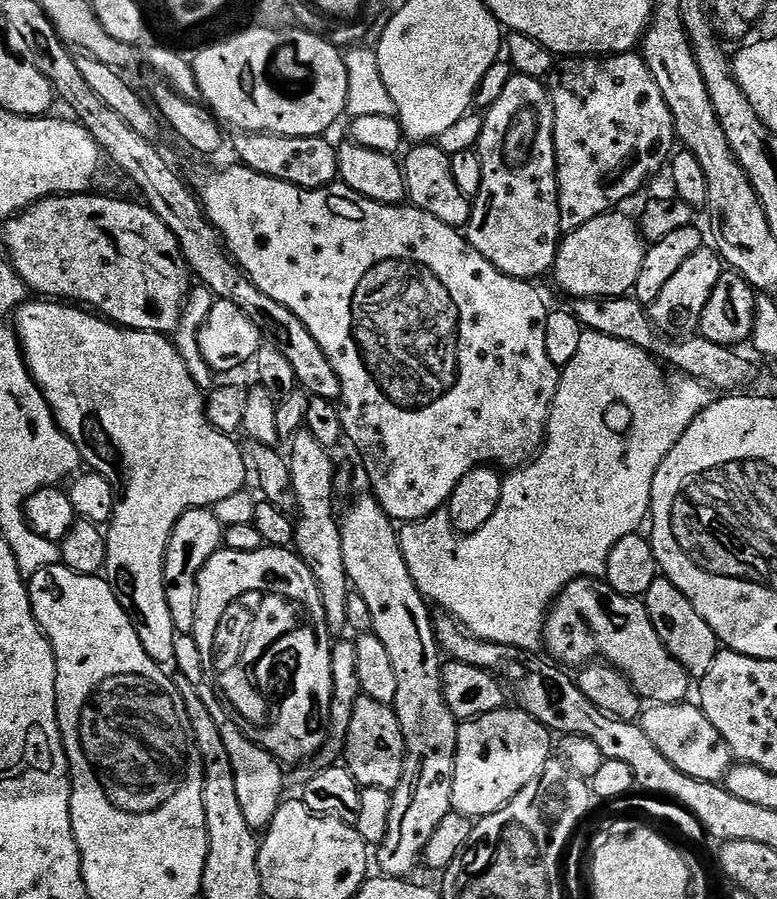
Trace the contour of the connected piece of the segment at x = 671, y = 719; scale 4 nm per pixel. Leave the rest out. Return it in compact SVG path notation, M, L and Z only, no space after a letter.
M695 703L654 704L645 707L638 723L646 738L654 742L658 754L662 754L670 766L682 770L682 774L690 778L715 784L723 781L732 769L734 757L726 738L714 730L714 722L710 722L710 718L706 718L706 714Z

